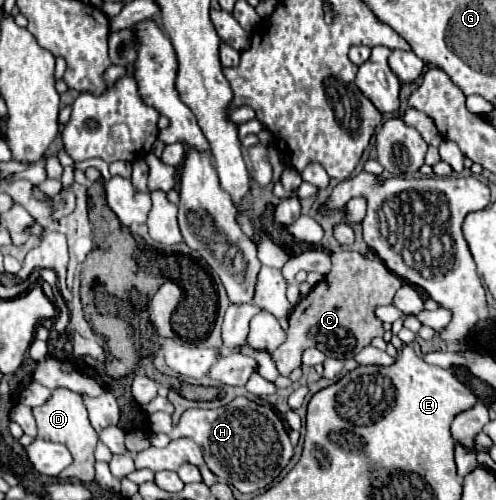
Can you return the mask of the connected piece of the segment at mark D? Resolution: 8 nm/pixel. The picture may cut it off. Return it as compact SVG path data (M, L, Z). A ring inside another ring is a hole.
M56 388L56 390L52 390L52 396L42 406L32 408L32 414L34 414L34 420L38 424L38 436L68 446L68 450L74 456L72 466L62 470L62 474L58 478L78 480L82 484L90 484L94 480L94 448L98 442L98 434L90 426L82 396L68 390L68 388Z

